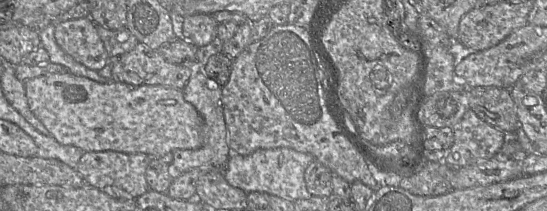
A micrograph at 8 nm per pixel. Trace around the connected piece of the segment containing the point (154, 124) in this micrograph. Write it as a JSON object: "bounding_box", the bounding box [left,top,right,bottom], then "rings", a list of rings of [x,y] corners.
{"bounding_box":[23,73,204,159],"rings":[[[48,73],[23,82],[30,110],[48,134],[63,145],[73,145],[83,152],[116,151],[144,153],[151,158],[167,159],[176,149],[194,150],[204,144],[204,121],[196,108],[184,99],[180,89],[163,85],[130,85],[115,80],[105,83],[68,73]]]}

